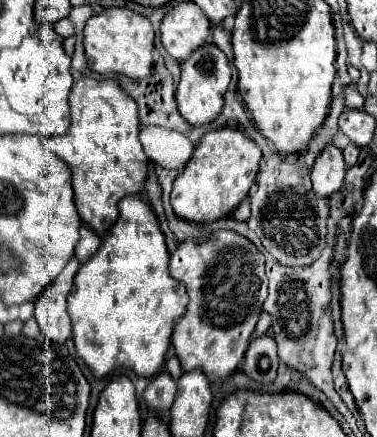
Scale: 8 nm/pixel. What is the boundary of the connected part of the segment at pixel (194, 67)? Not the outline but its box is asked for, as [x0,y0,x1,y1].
[176,44,230,126]

